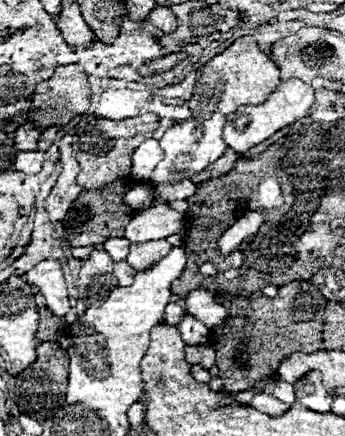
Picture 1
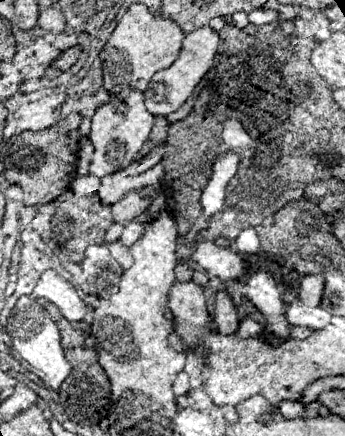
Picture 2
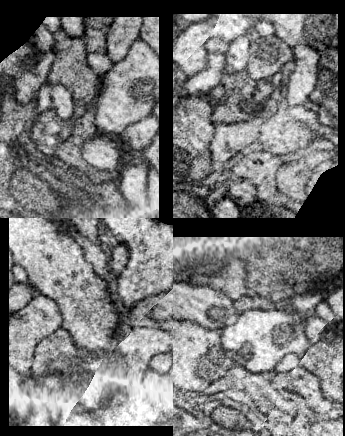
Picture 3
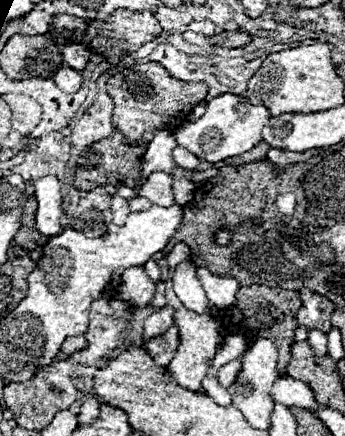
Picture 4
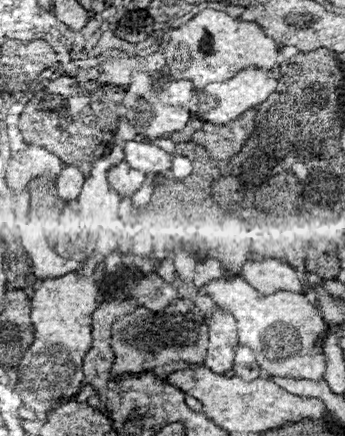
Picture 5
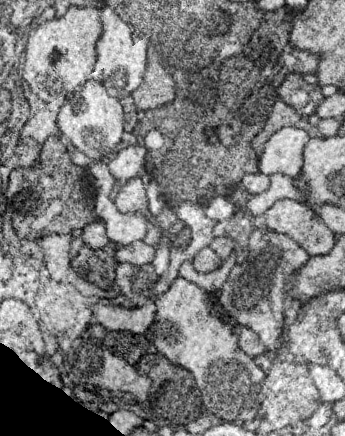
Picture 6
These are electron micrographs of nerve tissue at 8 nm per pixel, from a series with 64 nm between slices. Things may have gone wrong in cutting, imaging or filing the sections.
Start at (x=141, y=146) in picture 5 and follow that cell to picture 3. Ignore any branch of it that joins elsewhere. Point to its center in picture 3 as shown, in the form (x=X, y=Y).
(x=304, y=305)

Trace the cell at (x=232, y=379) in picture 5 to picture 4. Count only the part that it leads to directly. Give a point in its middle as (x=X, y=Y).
(x=158, y=408)

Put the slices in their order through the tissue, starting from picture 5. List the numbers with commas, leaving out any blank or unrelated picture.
5, 6, 3, 4, 2, 1

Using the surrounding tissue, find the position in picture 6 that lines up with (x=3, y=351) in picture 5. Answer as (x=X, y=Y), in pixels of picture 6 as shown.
(x=179, y=407)

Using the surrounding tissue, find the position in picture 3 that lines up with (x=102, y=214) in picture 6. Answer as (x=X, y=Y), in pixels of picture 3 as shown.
(x=198, y=89)

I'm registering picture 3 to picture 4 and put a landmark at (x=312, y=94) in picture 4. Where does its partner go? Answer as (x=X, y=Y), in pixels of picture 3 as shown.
(x=173, y=335)

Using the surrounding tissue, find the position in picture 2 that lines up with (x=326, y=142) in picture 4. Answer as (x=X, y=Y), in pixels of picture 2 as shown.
(x=200, y=74)

